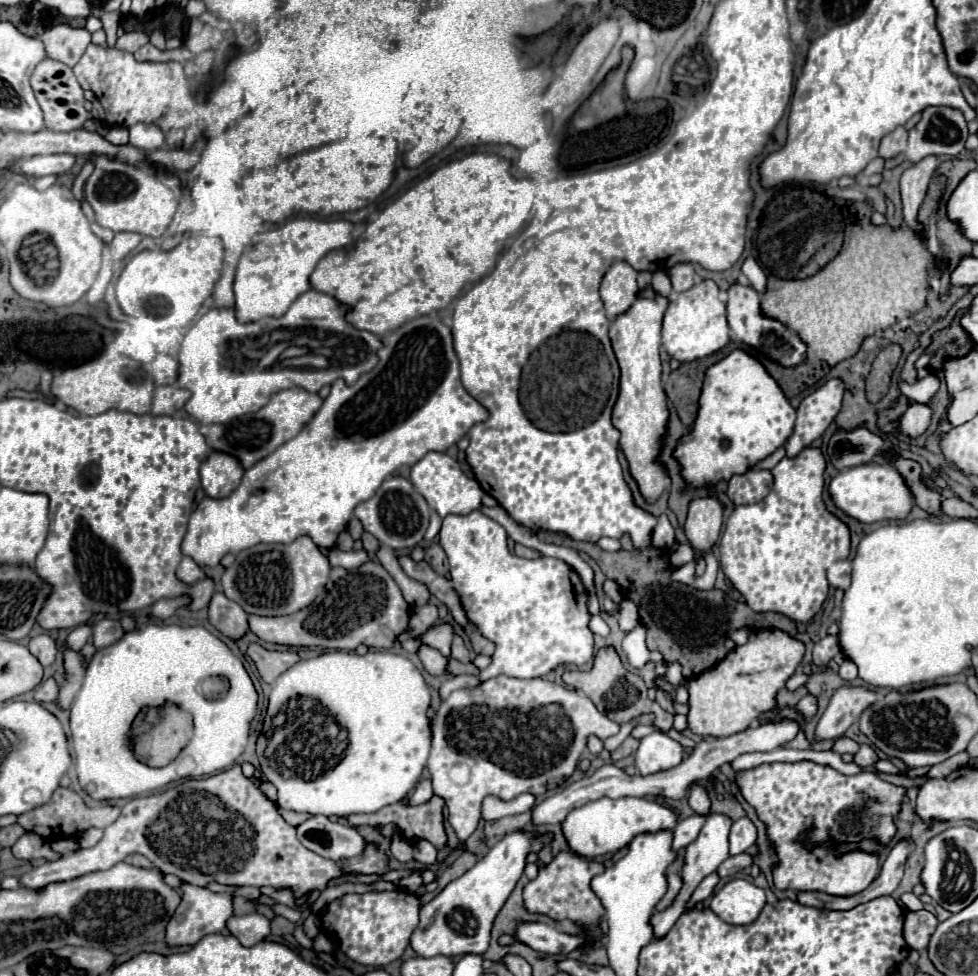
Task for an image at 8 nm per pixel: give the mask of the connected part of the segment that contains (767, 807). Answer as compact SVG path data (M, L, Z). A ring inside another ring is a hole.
M812 761L764 763L754 769L738 771L736 785L748 805L756 809L758 819L766 825L768 841L778 855L778 863L772 867L774 887L780 891L822 891L830 895L860 893L876 879L880 873L878 853L854 849L836 855L836 847L864 839L890 845L896 835L894 819L906 797L904 787L882 781L872 771L848 777L828 765ZM800 833L806 835L804 841L798 841ZM806 843L812 843L812 849L808 849Z

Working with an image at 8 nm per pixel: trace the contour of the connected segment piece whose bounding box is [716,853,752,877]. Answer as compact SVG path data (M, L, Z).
M742 853L742 855L734 855L734 857L728 857L720 867L718 867L718 875L720 877L730 877L730 875L734 875L734 873L738 873L738 871L742 871L744 867L748 867L748 865L752 865L752 857L750 855L746 855L746 853Z

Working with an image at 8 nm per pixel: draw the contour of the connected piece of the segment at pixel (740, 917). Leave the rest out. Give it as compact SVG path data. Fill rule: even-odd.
M746 879L728 881L710 901L710 909L732 925L752 923L766 903L764 889Z

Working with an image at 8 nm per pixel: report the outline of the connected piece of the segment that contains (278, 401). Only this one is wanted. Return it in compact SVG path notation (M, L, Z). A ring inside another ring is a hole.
M294 387L288 391L274 393L270 397L268 405L264 405L256 413L238 417L238 419L230 421L228 425L200 427L200 433L206 437L210 449L218 449L218 451L238 457L242 467L248 469L256 461L268 457L276 447L280 447L280 443L286 443L288 439L296 437L300 433L300 427L304 427L304 423L308 423L308 419L312 419L312 415L316 415L316 407L320 407L320 403L324 403L324 399L318 393L310 393L300 387Z

